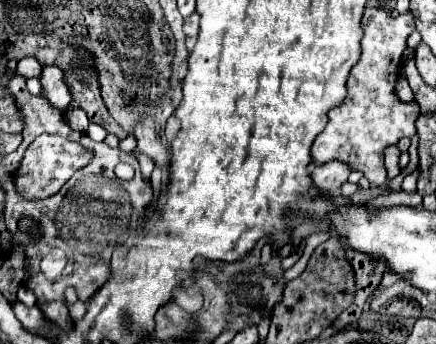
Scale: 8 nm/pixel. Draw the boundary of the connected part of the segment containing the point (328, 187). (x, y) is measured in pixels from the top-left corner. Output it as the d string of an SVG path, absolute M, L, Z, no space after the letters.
M330 161L324 165L318 165L314 171L314 185L318 185L318 189L322 189L324 193L336 193L342 183L348 181L350 175L350 167L342 161Z

